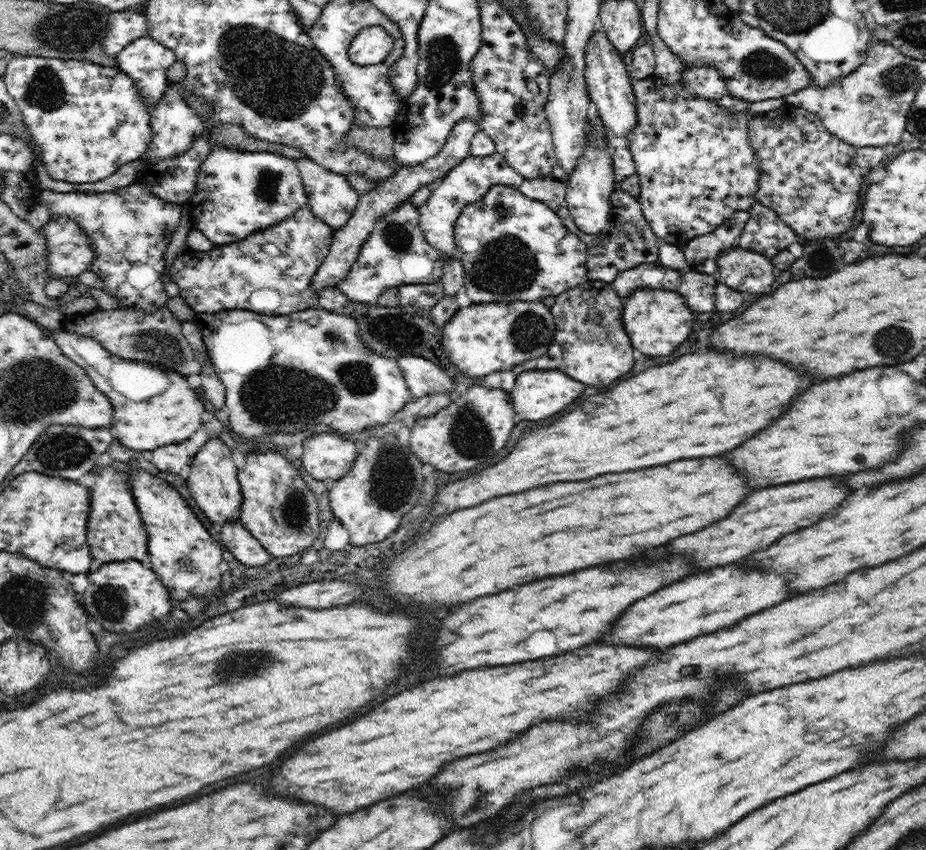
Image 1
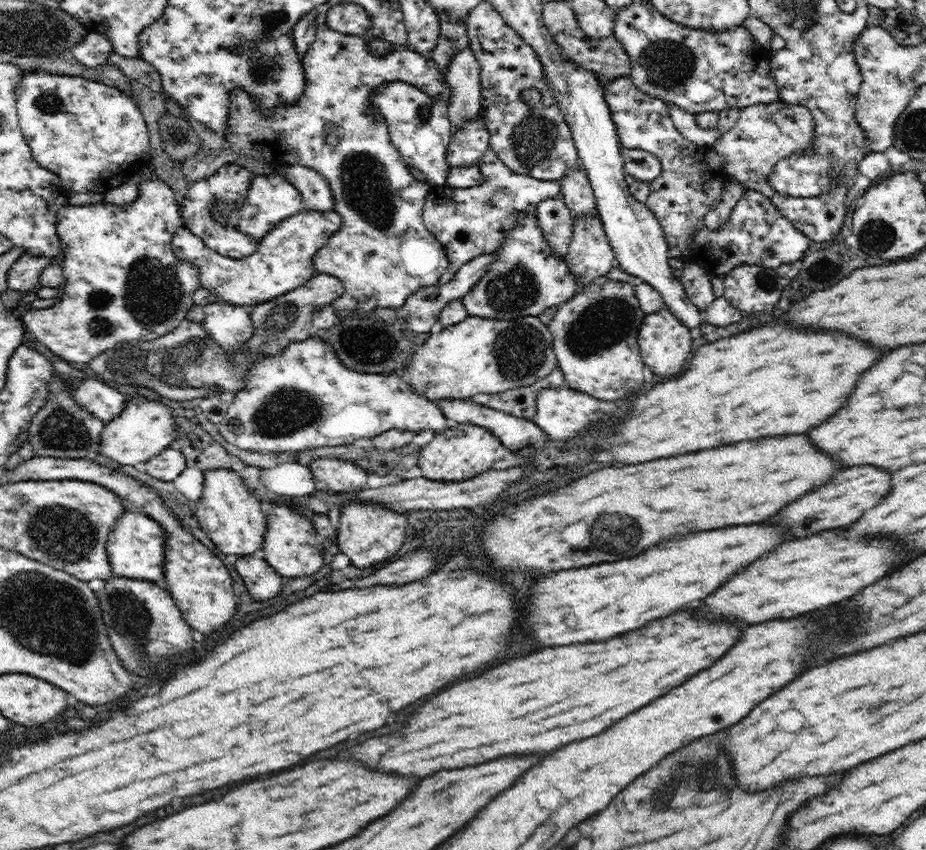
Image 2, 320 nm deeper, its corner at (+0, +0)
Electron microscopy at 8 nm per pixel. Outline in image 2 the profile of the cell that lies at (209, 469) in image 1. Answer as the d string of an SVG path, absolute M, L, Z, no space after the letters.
M214 468L214 470L206 470L203 475L204 490L202 490L202 499L197 503L197 517L201 528L212 539L218 551L225 555L246 556L246 554L254 554L256 550L260 550L264 544L264 534L266 534L266 516L260 509L261 500L249 491L242 477L233 470Z

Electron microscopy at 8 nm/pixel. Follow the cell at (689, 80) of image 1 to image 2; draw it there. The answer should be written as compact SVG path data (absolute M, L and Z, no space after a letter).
M632 1L621 9L615 17L613 35L624 45L630 57L632 70L628 74L629 79L640 92L655 96L667 104L676 104L694 115L726 108L743 109L778 100L777 86L768 62L770 50L760 46L743 25L722 32L686 27L663 16L650 1L642 4Z

